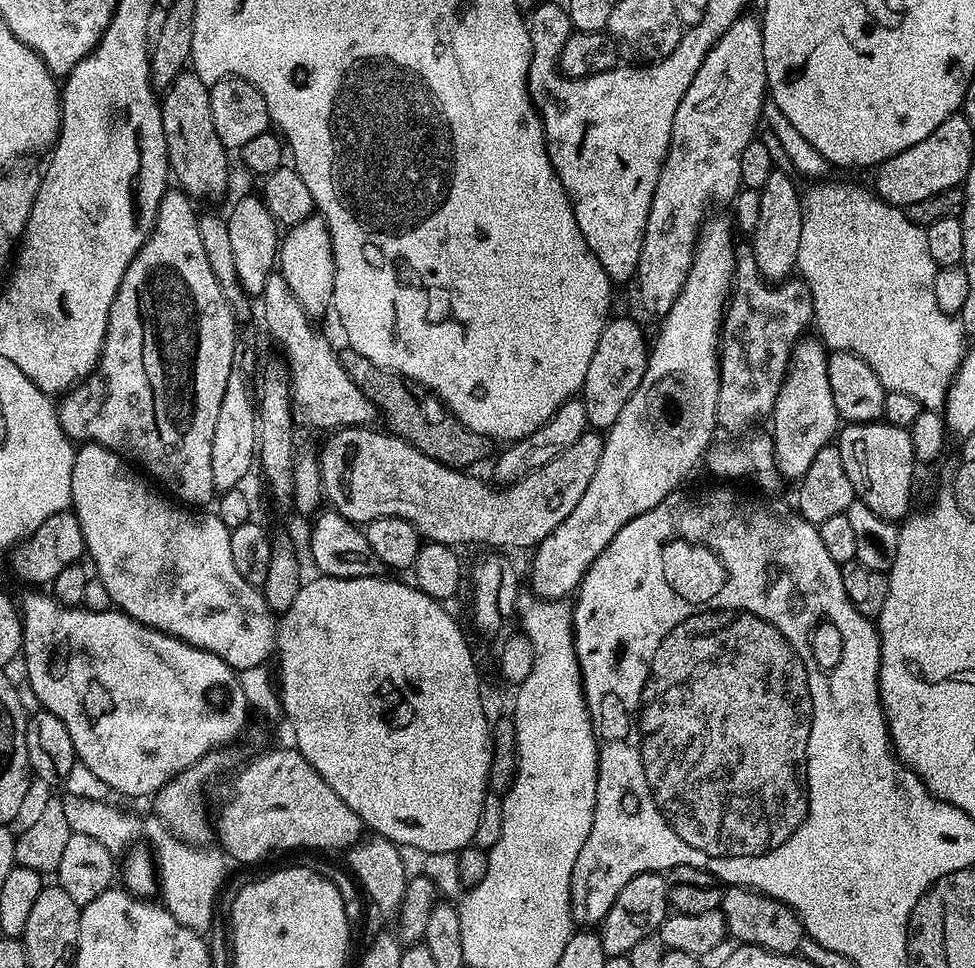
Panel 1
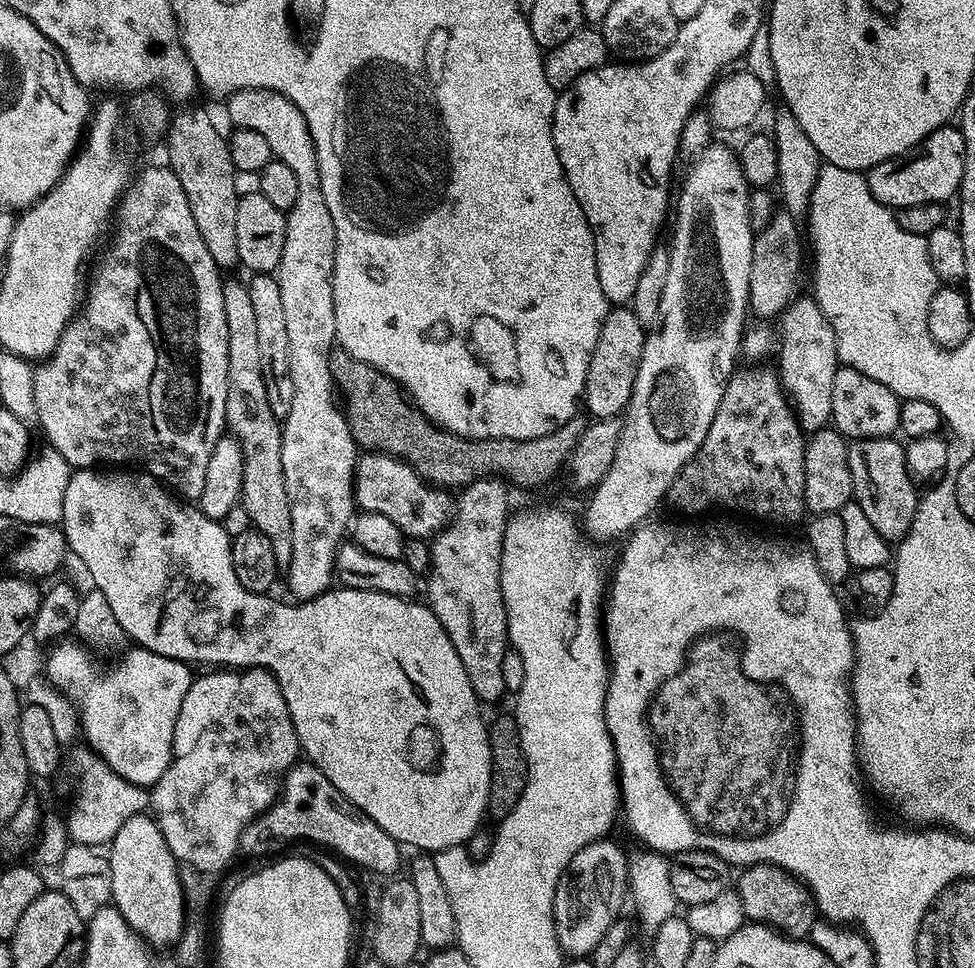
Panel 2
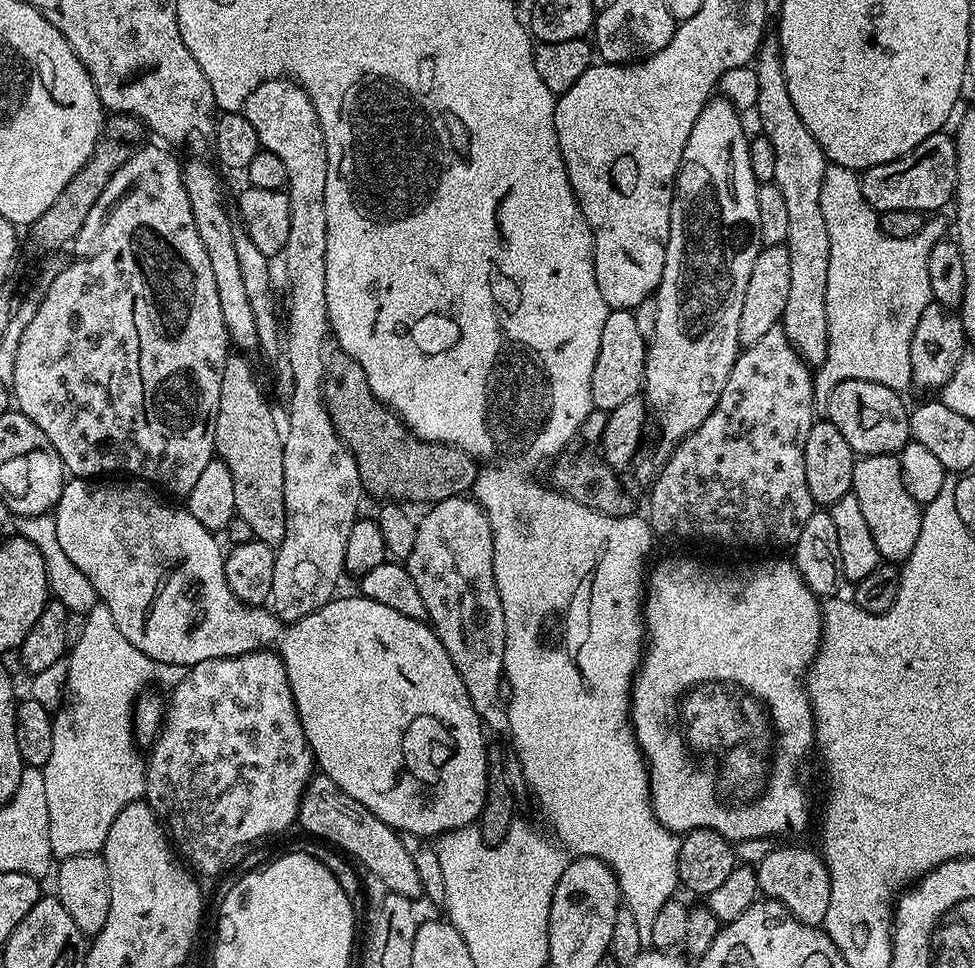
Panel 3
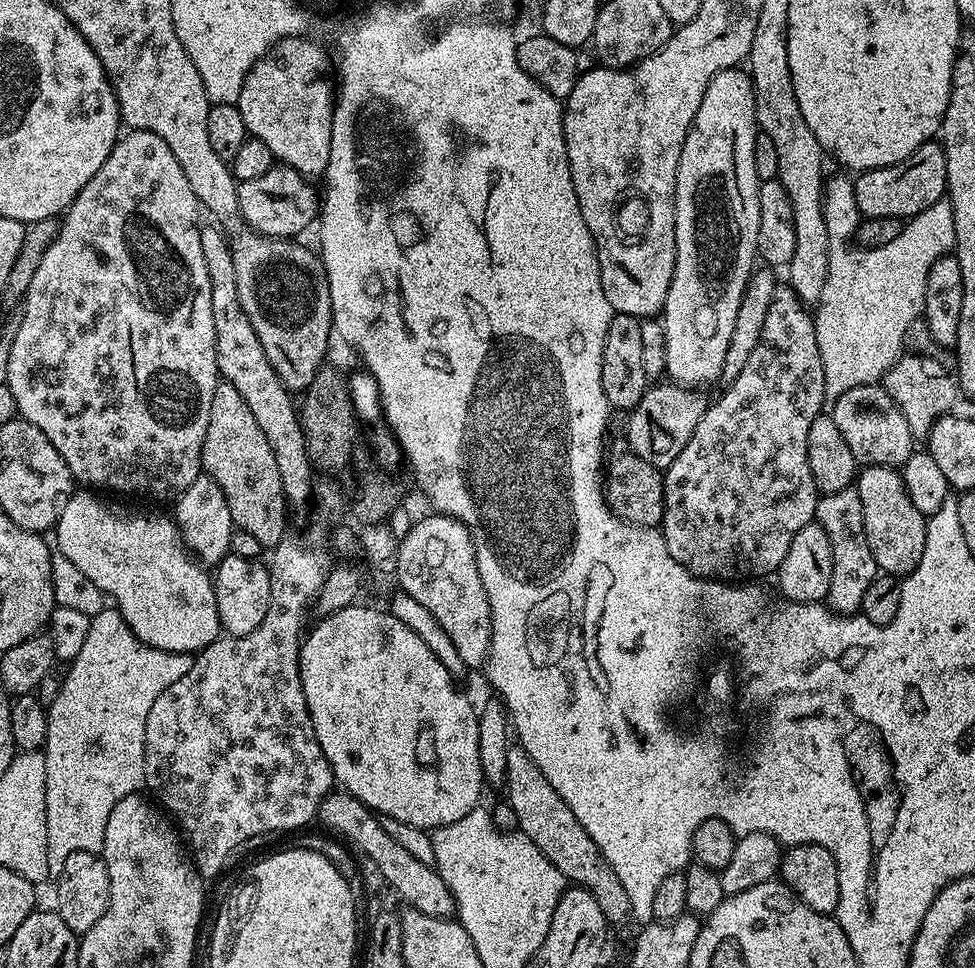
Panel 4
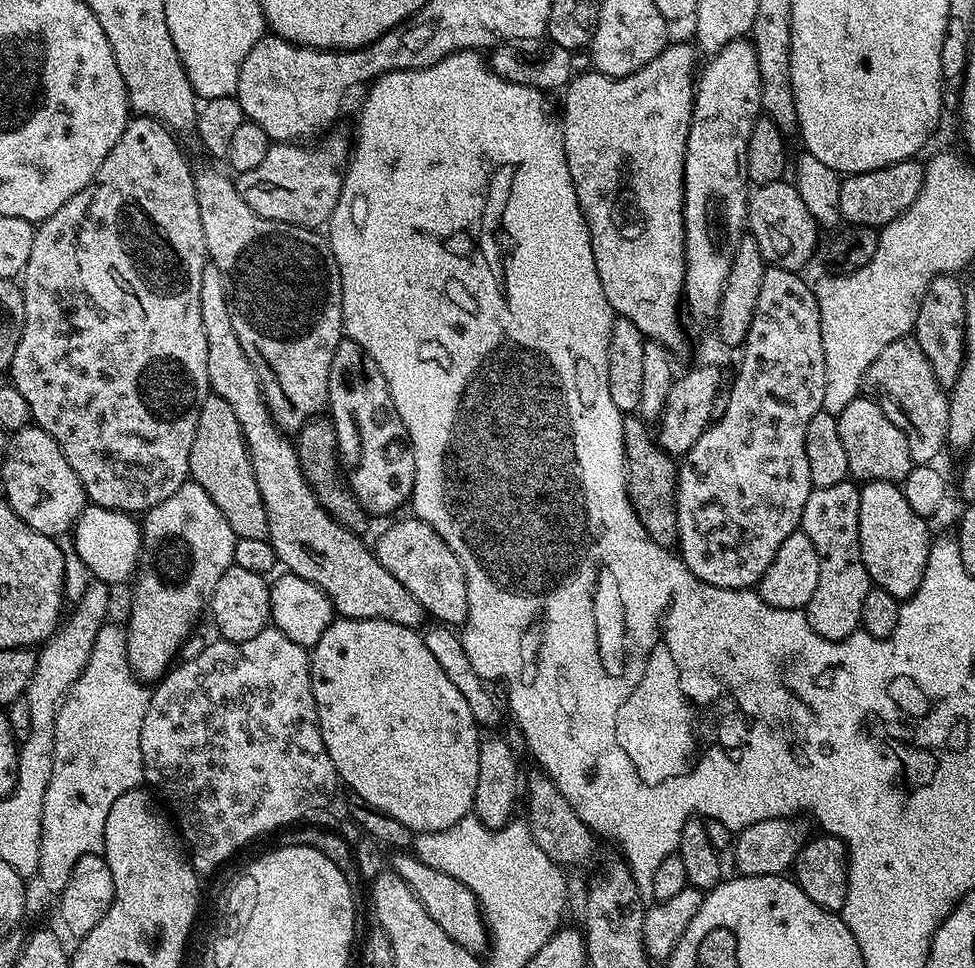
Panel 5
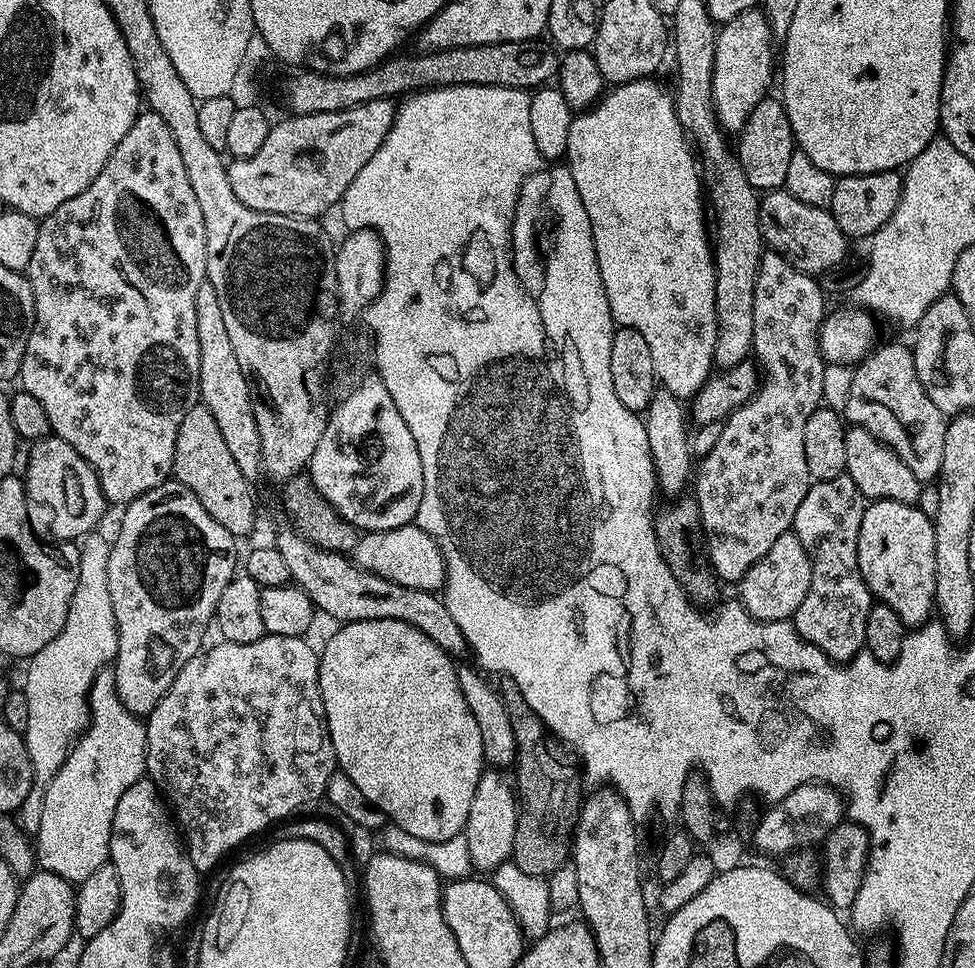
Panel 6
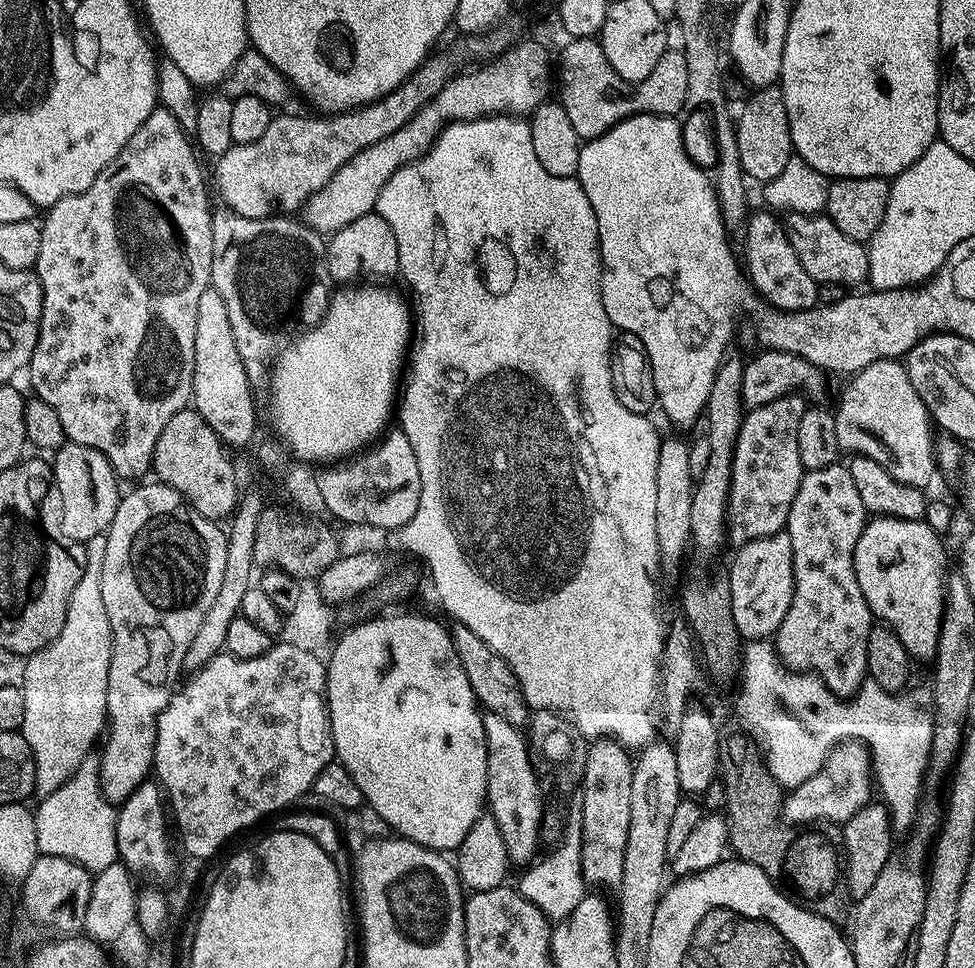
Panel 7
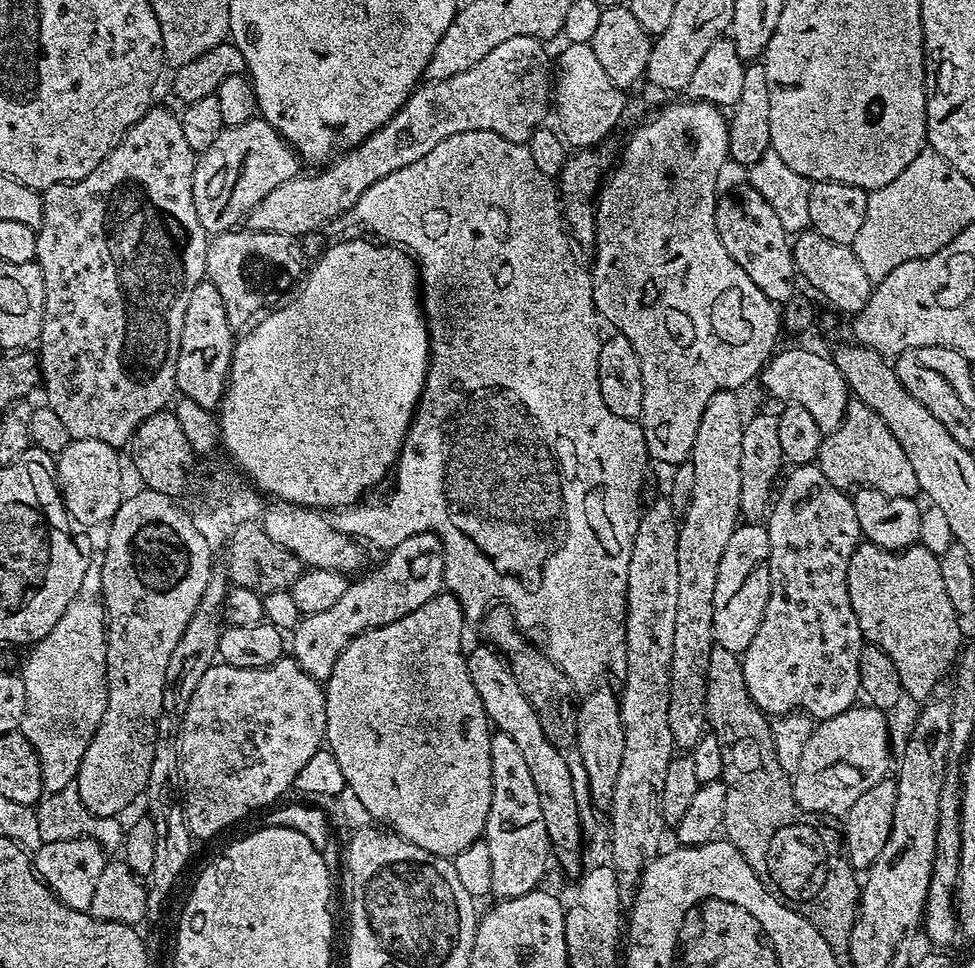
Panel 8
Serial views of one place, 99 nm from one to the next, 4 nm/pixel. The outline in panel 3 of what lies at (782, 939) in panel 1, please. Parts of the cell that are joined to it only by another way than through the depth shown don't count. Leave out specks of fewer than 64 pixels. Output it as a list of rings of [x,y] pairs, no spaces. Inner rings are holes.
[[[776,848],[755,865],[756,887],[767,899],[786,906],[795,920],[804,924],[823,925],[826,910],[830,910],[832,876],[819,851],[808,848]]]

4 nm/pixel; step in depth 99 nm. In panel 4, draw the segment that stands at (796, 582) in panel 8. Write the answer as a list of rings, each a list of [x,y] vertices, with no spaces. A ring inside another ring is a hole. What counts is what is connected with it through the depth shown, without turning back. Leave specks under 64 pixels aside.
[[[855,486],[838,490],[838,494],[821,495],[816,501],[815,523],[820,524],[826,532],[833,558],[826,603],[833,613],[842,616],[859,613],[862,594],[866,594],[866,586],[870,586],[872,579],[878,575],[878,569],[874,562],[874,554],[870,554],[870,542],[866,542],[864,507]]]

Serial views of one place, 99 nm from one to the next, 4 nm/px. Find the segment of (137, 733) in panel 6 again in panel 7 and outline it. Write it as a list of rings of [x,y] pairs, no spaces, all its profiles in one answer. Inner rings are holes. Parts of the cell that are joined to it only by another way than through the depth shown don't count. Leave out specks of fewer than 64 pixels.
[[[90,754],[82,762],[82,766],[78,766],[78,770],[72,775],[68,781],[62,786],[58,786],[58,790],[54,790],[49,796],[43,797],[39,801],[40,805],[35,805],[36,813],[36,829],[38,830],[38,850],[42,856],[53,856],[54,858],[68,858],[70,862],[78,862],[78,866],[82,866],[86,871],[93,874],[106,870],[106,866],[117,863],[118,857],[116,854],[116,814],[117,809],[114,807],[113,801],[107,800],[100,789],[100,762],[95,755]]]

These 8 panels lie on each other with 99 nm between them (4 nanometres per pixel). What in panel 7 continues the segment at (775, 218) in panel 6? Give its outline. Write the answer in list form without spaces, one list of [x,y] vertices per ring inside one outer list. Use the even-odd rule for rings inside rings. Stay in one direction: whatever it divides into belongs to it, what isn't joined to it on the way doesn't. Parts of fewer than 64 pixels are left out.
[[[787,213],[783,217],[784,233],[790,238],[790,246],[794,246],[794,254],[798,254],[798,262],[802,262],[802,270],[814,278],[817,285],[841,284],[844,290],[852,290],[855,284],[868,280],[868,249],[861,241],[846,238],[838,226],[826,214],[804,215]]]

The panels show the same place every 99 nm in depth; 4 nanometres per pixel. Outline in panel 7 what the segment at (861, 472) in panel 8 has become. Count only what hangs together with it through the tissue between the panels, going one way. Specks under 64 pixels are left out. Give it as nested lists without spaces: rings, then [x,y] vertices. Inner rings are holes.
[[[899,359],[879,360],[855,373],[849,380],[852,381],[841,390],[840,401],[837,402],[836,408],[834,407],[832,425],[834,430],[838,430],[837,449],[841,453],[874,458],[874,462],[878,462],[890,475],[898,478],[898,482],[927,489],[928,483],[935,478],[936,472],[938,473],[934,435],[932,436],[934,424],[922,398],[911,385],[905,365]]]

